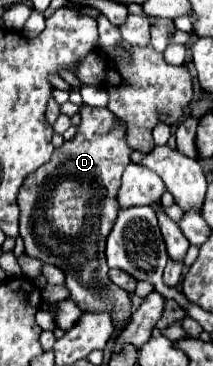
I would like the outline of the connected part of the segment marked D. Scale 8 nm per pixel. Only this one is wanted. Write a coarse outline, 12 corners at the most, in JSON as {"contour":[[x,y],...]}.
{"contour":[[109,109],[17,195],[25,253],[83,311],[131,319],[105,239],[133,149]]}

